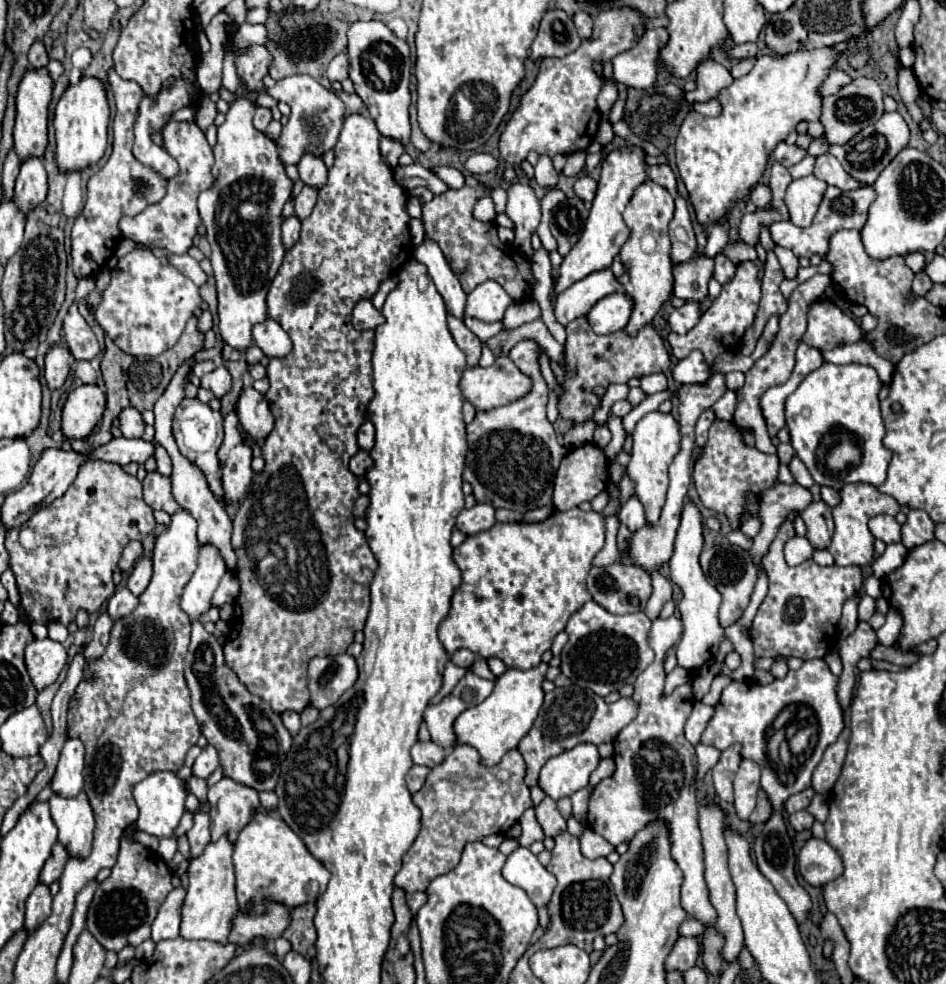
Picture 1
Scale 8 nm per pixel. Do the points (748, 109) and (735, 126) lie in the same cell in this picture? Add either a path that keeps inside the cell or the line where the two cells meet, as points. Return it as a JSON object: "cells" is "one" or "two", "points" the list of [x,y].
{"cells":"one","points":[[741,118]]}

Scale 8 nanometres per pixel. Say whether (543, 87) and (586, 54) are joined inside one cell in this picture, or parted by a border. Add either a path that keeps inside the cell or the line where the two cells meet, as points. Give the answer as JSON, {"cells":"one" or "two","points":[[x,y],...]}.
{"cells":"one","points":[[551,73]]}

